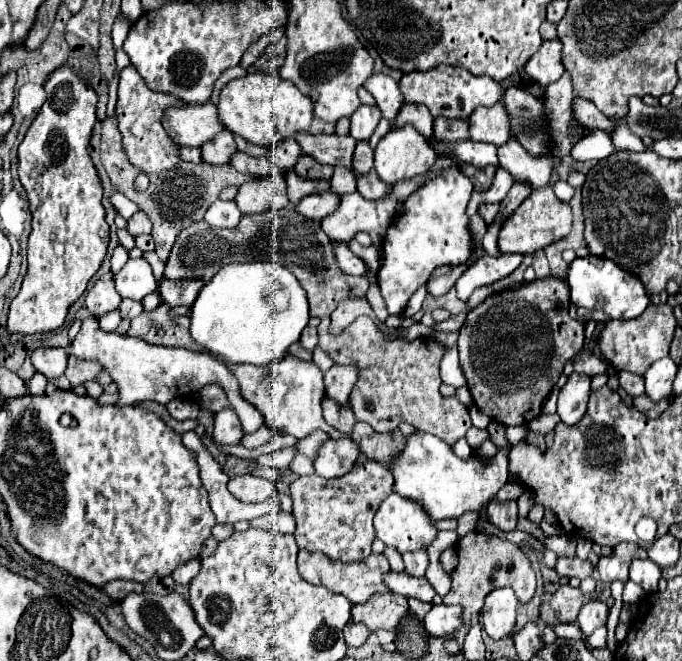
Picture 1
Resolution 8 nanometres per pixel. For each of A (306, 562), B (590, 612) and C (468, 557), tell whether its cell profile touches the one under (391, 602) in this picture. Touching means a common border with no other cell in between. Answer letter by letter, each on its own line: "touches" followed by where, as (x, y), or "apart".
A: touches (371, 597)
B: apart
C: apart

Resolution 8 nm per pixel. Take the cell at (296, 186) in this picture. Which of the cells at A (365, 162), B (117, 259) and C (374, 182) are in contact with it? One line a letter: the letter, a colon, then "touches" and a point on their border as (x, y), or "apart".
A: apart
B: apart
C: apart

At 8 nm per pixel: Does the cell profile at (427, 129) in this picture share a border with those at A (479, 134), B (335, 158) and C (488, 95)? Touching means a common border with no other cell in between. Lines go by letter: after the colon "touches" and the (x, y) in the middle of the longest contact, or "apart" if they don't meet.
A: apart
B: apart
C: touches (422, 105)

